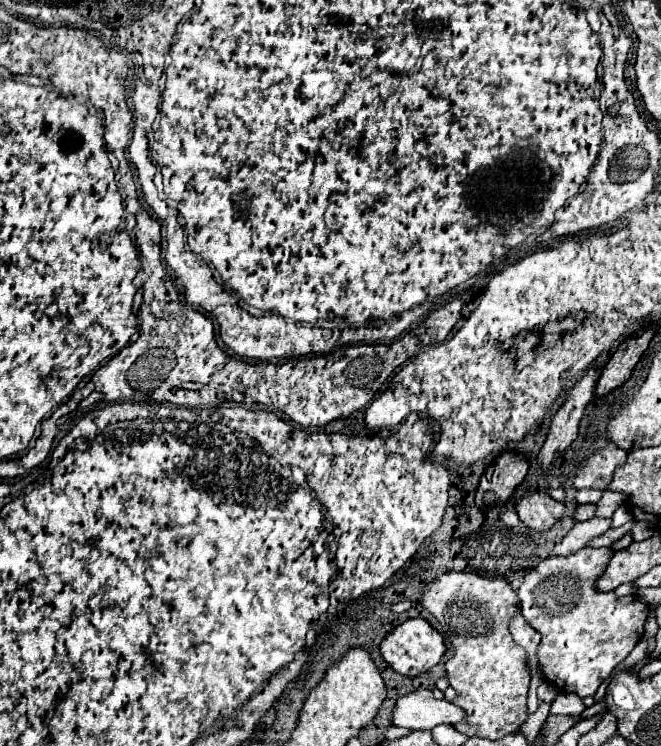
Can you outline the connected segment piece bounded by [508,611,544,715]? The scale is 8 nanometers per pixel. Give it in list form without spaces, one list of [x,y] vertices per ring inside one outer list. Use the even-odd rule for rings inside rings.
[[[514,613],[510,625],[508,625],[514,641],[518,645],[522,645],[528,653],[528,667],[530,667],[531,681],[528,691],[528,713],[533,714],[538,709],[538,699],[536,699],[536,689],[538,685],[544,681],[542,679],[542,673],[540,673],[540,667],[538,667],[538,661],[536,661],[536,645],[540,643],[540,635],[524,621],[522,613]]]

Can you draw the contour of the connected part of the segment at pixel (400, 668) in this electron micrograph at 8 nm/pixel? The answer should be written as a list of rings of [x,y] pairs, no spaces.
[[[408,619],[400,623],[380,643],[380,655],[384,657],[384,661],[396,673],[406,675],[406,677],[416,677],[420,673],[426,673],[430,667],[434,667],[440,661],[444,651],[446,647],[444,647],[442,635],[436,629],[432,629],[432,625],[424,619]]]

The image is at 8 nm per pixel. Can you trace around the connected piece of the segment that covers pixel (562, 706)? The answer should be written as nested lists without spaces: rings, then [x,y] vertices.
[[[560,693],[556,697],[556,701],[552,701],[550,705],[550,715],[570,715],[570,717],[578,717],[584,711],[584,703],[582,699],[578,699],[574,693]]]

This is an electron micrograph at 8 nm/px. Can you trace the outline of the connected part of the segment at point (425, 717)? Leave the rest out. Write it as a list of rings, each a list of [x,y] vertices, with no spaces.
[[[416,689],[396,699],[392,709],[392,725],[404,729],[434,729],[440,723],[458,723],[464,711],[456,709],[450,701],[434,699],[430,689]]]

